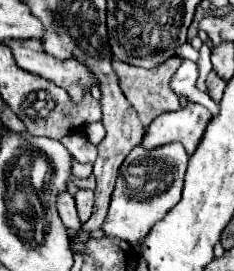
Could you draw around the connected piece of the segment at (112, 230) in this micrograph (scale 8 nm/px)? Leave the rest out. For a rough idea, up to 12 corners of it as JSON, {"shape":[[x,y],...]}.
{"shape":[[178,142],[122,166],[102,224],[130,244],[180,202],[188,154]]}

